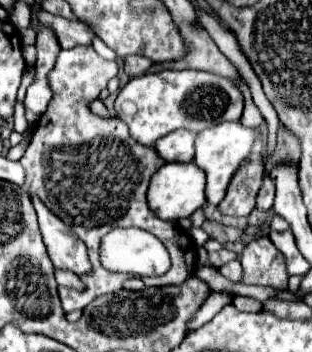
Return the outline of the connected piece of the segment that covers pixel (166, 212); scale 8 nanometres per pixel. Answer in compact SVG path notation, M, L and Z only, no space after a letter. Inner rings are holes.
M165 163L155 177L151 177L151 185L147 189L147 203L151 211L165 221L179 221L189 217L195 209L205 203L205 175L195 163Z

